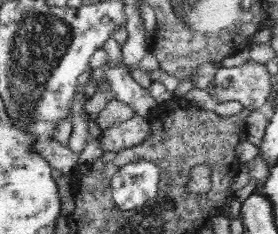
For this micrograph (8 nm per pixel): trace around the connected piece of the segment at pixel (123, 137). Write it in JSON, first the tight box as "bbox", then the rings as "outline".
{"bbox":[102,114,151,151],"outline":[[[135,114],[127,121],[113,124],[102,131],[103,149],[104,151],[119,151],[139,146],[146,141],[151,129],[147,117]]]}

